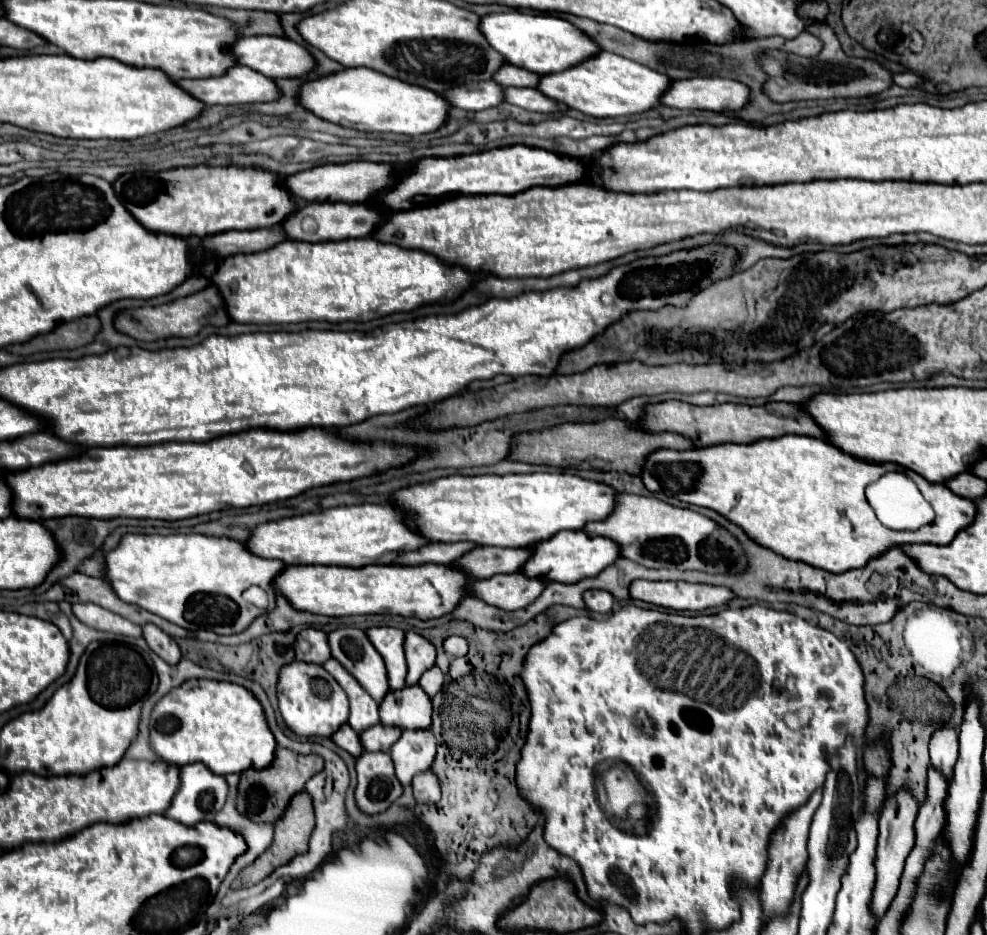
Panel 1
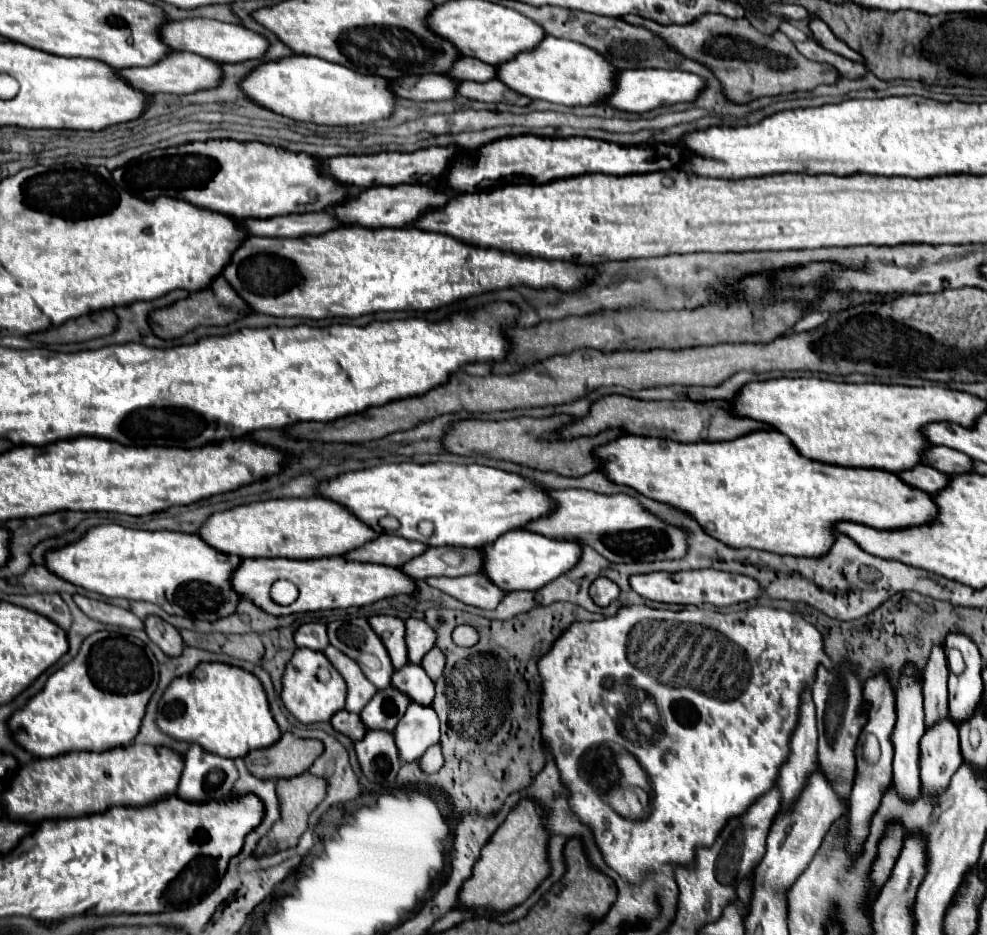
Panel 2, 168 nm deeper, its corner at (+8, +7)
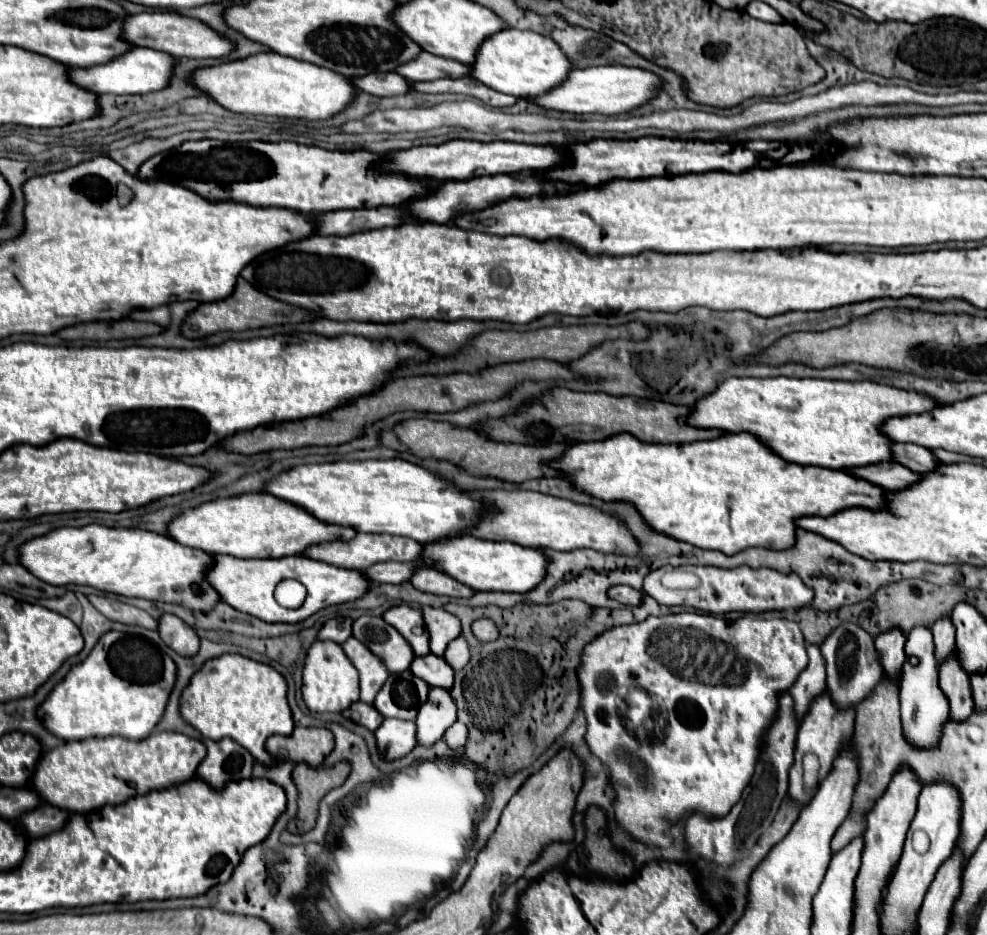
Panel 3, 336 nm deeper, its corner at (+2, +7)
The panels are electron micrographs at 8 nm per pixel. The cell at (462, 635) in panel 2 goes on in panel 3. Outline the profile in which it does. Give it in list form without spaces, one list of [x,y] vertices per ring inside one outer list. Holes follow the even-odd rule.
[[[478,619],[478,621],[474,621],[472,631],[474,631],[474,635],[476,635],[482,643],[494,641],[494,639],[498,637],[498,627],[496,627],[490,619]]]

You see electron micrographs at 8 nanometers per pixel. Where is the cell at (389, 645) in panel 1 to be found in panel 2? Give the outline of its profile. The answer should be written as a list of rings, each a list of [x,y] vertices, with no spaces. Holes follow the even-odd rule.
[[[378,615],[378,617],[370,617],[368,619],[374,633],[378,637],[382,637],[382,643],[390,655],[390,661],[394,665],[394,669],[404,667],[406,661],[406,643],[404,643],[404,621],[392,615]]]

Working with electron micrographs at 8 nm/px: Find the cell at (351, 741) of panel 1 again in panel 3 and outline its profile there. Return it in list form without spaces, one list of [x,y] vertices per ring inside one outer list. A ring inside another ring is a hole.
[[[362,701],[352,703],[352,705],[344,711],[344,717],[346,717],[346,719],[352,719],[354,723],[364,725],[364,727],[370,729],[370,731],[376,731],[376,729],[380,727],[380,723],[384,721],[384,717],[376,711],[374,705],[362,703]]]

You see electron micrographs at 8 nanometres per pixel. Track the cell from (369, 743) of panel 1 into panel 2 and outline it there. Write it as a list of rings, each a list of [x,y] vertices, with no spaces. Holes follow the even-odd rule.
[[[386,687],[384,691],[378,691],[372,701],[362,709],[360,719],[366,725],[366,729],[374,731],[394,731],[394,725],[400,721],[402,713],[406,711],[410,699],[404,693],[398,693],[394,687]]]

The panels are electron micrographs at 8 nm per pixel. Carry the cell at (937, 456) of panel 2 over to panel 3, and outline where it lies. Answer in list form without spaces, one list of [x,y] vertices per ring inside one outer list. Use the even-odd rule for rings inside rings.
[[[890,445],[892,461],[908,467],[914,473],[930,473],[934,467],[938,467],[936,457],[930,449],[920,449],[920,445]]]

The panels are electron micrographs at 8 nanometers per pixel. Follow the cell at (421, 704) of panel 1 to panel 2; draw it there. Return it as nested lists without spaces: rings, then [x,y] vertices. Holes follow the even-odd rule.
[[[404,665],[402,669],[394,671],[392,683],[394,689],[408,695],[410,701],[416,701],[418,705],[432,705],[434,699],[434,683],[426,677],[424,669],[420,665]]]

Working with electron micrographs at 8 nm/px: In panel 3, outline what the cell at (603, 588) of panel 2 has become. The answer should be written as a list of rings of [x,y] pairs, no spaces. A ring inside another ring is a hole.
[[[616,585],[610,589],[608,593],[612,599],[616,599],[618,603],[622,605],[628,605],[628,607],[638,607],[642,603],[642,591],[636,591],[628,585]]]

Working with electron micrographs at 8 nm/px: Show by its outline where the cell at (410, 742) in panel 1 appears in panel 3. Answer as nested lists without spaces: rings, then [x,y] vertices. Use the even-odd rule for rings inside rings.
[[[432,687],[428,701],[420,707],[420,713],[416,717],[418,743],[434,745],[438,739],[442,739],[452,721],[456,721],[456,701],[448,689]]]

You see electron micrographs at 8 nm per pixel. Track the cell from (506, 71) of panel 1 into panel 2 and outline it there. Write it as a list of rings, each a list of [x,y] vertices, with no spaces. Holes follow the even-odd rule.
[[[462,57],[462,61],[458,61],[458,65],[454,65],[454,71],[450,71],[448,75],[460,81],[490,81],[496,77],[496,65],[488,65],[474,57]]]

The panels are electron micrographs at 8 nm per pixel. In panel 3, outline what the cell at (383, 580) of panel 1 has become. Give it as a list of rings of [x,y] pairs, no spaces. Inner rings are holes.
[[[214,555],[212,559],[214,561],[204,575],[206,581],[216,589],[220,599],[240,613],[258,617],[268,623],[300,623],[324,607],[354,601],[368,591],[368,581],[360,577],[360,571],[334,567],[300,555],[280,557],[274,561],[244,561],[224,555]],[[282,579],[296,579],[306,587],[306,599],[298,609],[286,609],[274,599],[274,589]]]

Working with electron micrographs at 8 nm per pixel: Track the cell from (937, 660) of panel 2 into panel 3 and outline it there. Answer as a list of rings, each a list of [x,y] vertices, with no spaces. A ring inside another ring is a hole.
[[[950,615],[940,617],[934,625],[932,625],[932,633],[934,633],[934,645],[936,645],[936,659],[938,663],[942,663],[944,657],[948,657],[948,653],[954,649],[954,635],[956,629],[952,625]]]

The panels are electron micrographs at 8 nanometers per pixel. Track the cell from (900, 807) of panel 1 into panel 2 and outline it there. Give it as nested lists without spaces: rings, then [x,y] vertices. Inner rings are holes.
[[[906,667],[902,679],[900,679],[900,687],[896,693],[896,713],[898,713],[898,721],[892,733],[892,745],[894,745],[894,789],[898,793],[898,797],[906,803],[912,803],[914,797],[920,795],[920,777],[918,777],[918,741],[924,735],[924,709],[922,709],[922,687],[916,679],[916,671],[914,667]]]

